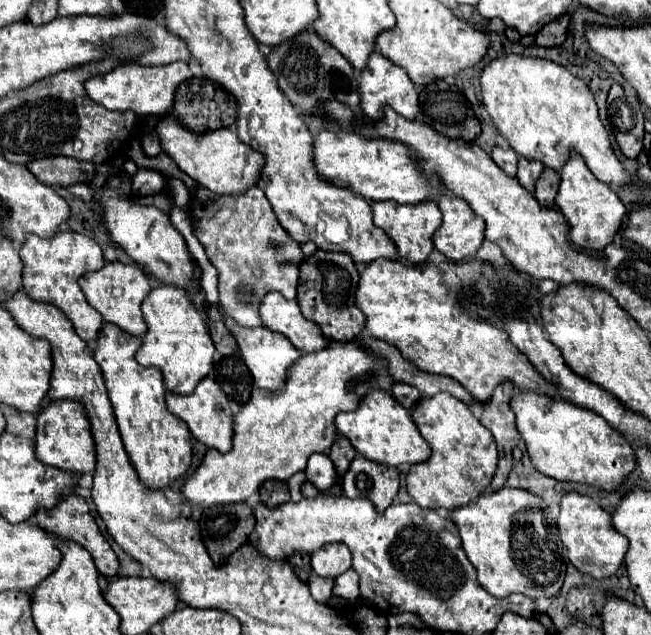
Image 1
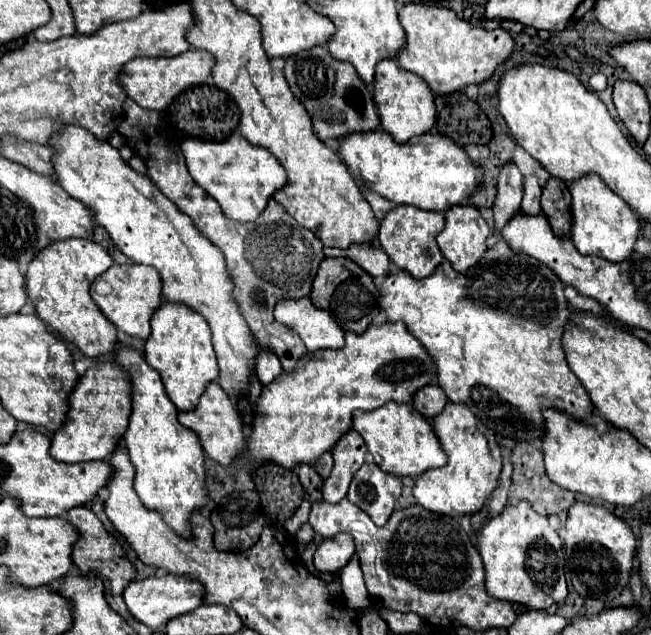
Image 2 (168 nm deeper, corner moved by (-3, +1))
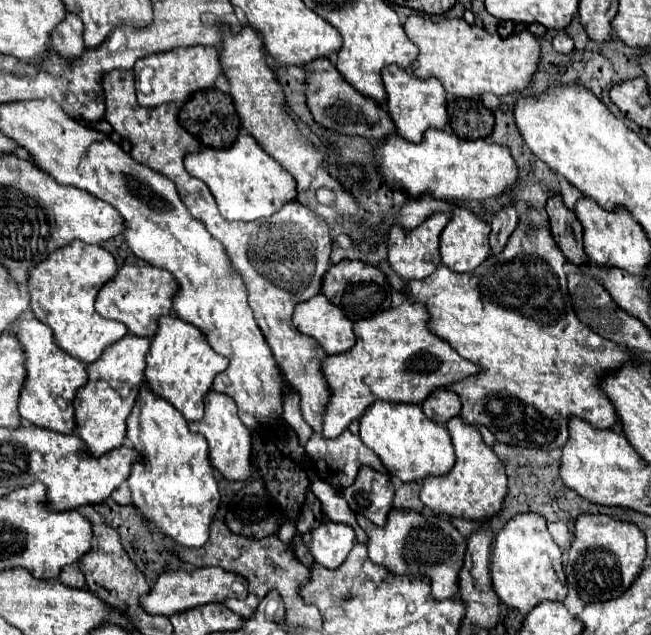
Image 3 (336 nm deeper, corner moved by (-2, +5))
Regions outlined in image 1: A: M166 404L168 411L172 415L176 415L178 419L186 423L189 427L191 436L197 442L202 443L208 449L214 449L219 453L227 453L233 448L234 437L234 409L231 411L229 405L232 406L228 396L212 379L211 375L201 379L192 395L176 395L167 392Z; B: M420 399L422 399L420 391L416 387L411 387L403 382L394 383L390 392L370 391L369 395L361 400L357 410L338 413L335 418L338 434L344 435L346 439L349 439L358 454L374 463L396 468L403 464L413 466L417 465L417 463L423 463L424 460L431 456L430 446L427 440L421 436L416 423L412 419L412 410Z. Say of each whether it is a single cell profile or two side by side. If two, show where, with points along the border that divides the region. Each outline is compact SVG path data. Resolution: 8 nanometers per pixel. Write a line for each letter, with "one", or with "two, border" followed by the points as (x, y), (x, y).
A: one
B: two, border (390, 391), (403, 406), (411, 410)

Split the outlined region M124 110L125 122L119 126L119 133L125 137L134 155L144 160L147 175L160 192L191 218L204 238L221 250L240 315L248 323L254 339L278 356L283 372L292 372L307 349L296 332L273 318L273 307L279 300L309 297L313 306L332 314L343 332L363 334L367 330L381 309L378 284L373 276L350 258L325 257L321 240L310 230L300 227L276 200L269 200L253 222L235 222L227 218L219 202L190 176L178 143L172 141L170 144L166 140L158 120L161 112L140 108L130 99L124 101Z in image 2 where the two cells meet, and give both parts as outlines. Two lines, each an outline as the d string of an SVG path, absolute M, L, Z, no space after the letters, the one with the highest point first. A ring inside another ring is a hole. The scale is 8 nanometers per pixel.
M130 99L124 101L124 110L125 122L119 126L119 133L125 137L134 155L144 160L147 175L160 192L191 218L204 238L221 250L240 315L248 323L254 339L278 356L283 372L292 372L307 349L296 332L273 318L273 307L281 299L309 297L319 264L325 258L321 240L310 230L300 227L273 199L253 222L235 222L227 218L219 202L190 176L178 143L172 141L170 144L166 140L158 120L161 112L140 108Z
M325 257L319 264L316 277L312 282L309 299L313 306L328 310L343 332L363 334L380 312L378 284L373 276L345 257Z

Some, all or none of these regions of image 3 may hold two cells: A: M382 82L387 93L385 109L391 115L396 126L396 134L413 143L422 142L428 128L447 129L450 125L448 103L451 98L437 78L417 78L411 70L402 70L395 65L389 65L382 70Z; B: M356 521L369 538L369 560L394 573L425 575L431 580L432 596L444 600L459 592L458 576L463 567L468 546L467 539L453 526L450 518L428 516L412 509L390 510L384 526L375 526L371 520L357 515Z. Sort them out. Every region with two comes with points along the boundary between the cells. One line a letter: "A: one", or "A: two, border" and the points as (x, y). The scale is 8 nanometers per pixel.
A: one
B: one

